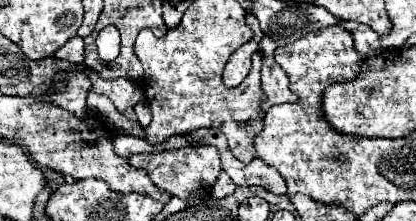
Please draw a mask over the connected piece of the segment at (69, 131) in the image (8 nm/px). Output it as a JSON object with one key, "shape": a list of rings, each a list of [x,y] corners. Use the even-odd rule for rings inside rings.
{"shape":[[[17,97],[17,107],[23,107],[23,147],[29,149],[31,159],[37,161],[39,165],[49,167],[61,173],[63,177],[103,179],[113,191],[123,193],[135,191],[163,203],[171,201],[173,195],[155,187],[143,169],[133,169],[125,157],[115,155],[111,139],[105,136],[99,137],[95,131],[87,129],[87,125],[75,115],[67,113],[61,107],[51,105],[47,99],[37,101],[33,97]]]}

